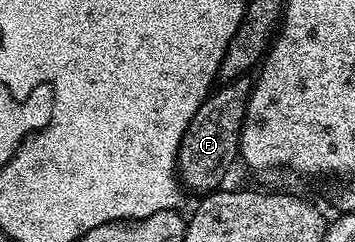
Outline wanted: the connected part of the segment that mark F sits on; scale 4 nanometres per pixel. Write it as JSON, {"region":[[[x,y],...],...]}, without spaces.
{"region":[[[227,82],[219,87],[216,87],[214,91],[212,91],[205,102],[201,102],[197,114],[193,114],[193,118],[181,138],[181,146],[177,154],[177,175],[182,187],[184,189],[196,188],[199,194],[216,191],[216,189],[222,185],[219,183],[222,182],[223,175],[227,172],[227,167],[229,167],[234,160],[237,160],[239,156],[239,132],[243,128],[249,88],[248,85],[243,85],[243,82]]]}

